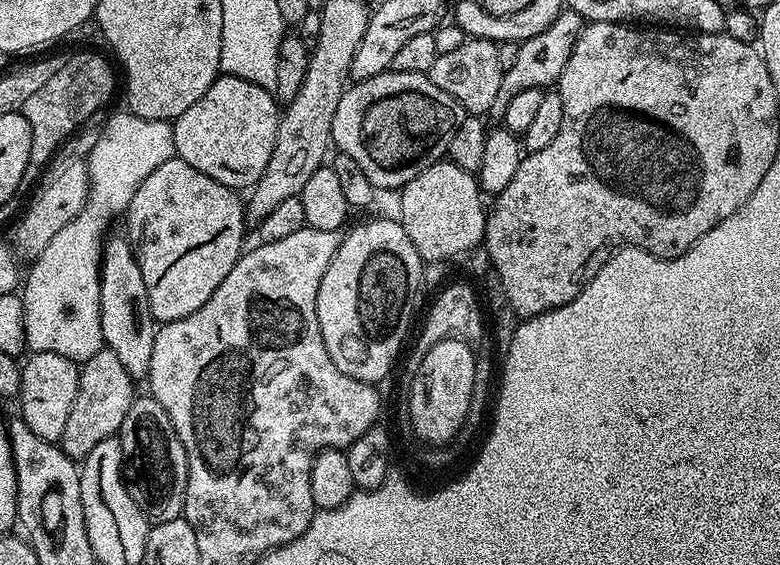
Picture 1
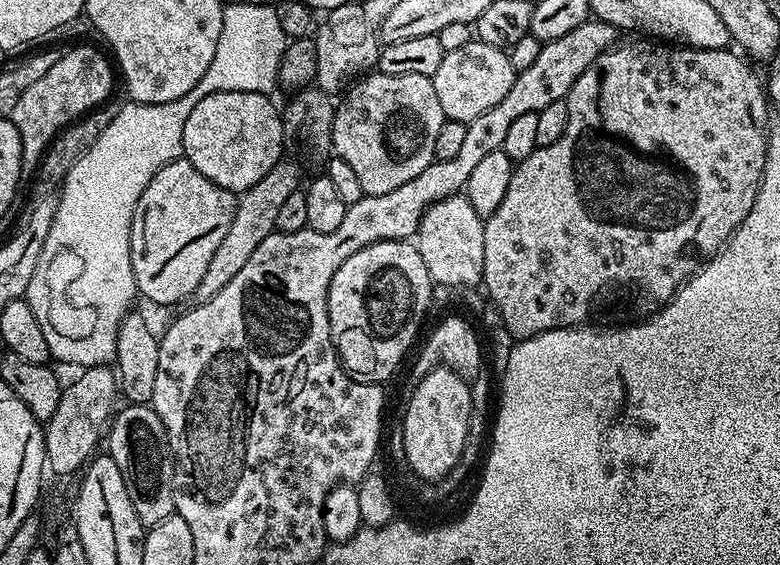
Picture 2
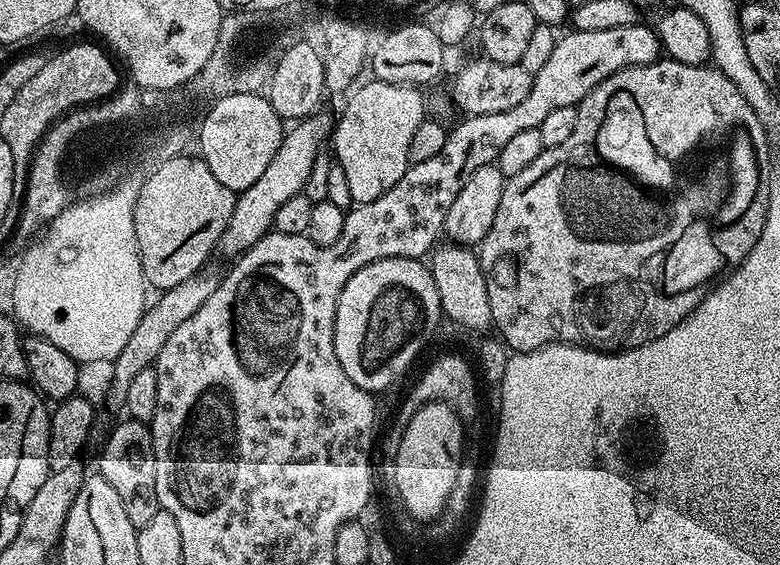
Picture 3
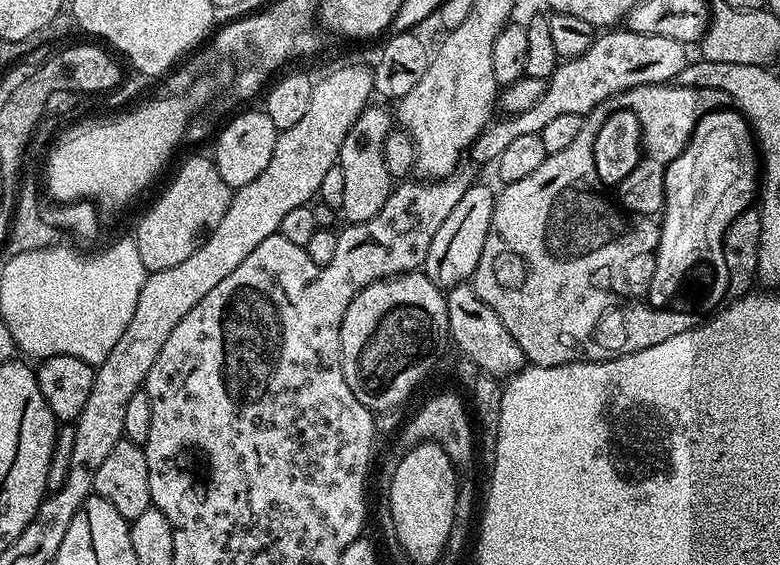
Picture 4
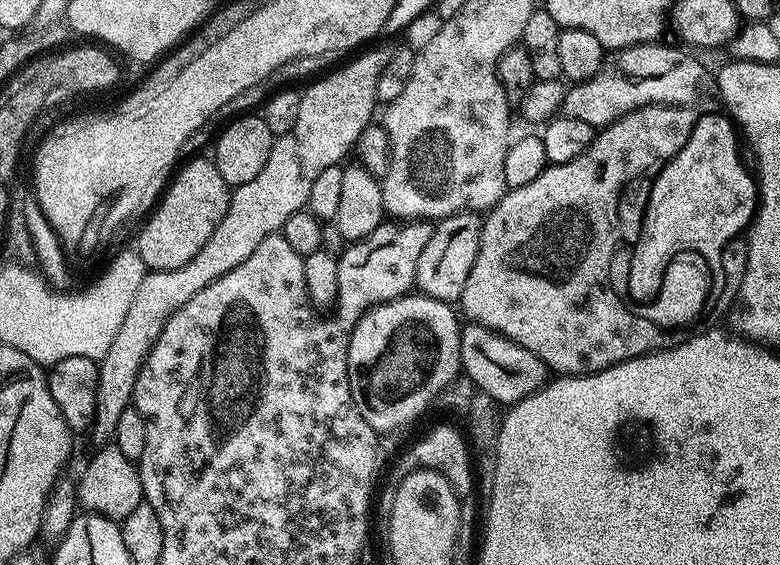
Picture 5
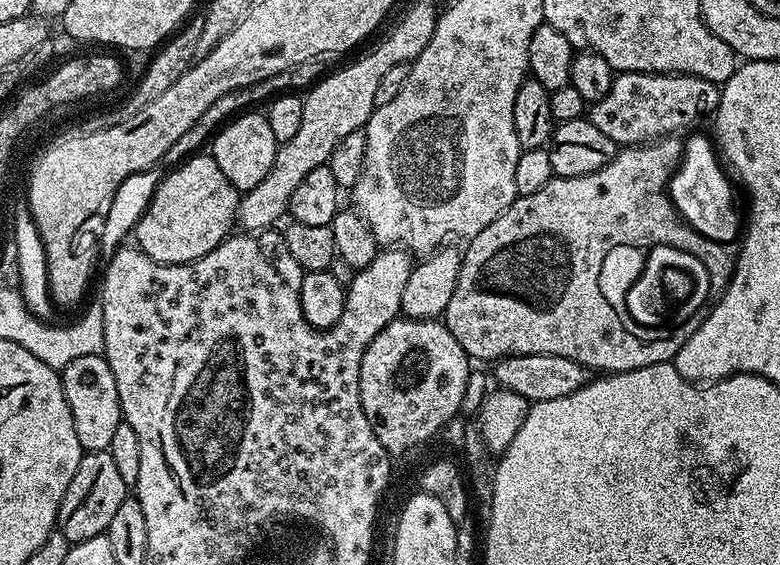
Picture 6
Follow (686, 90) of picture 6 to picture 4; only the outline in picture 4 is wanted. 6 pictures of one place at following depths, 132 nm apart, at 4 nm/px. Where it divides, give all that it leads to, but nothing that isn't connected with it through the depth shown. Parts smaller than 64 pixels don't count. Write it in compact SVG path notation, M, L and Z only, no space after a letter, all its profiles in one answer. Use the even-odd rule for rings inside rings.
M608 30L597 35L596 40L578 58L561 60L554 74L545 83L542 98L535 106L517 116L493 119L482 130L470 149L470 157L476 164L491 165L500 157L502 150L516 141L521 134L540 134L553 118L562 114L578 114L585 117L601 104L619 92L634 86L666 84L675 81L690 63L689 49L674 38L662 38L654 34L638 34L627 30Z

